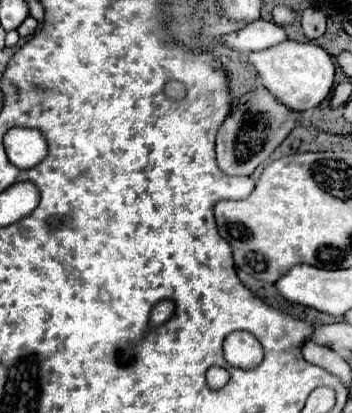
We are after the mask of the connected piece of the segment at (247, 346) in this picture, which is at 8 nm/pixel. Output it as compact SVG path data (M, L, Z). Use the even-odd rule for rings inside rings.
M247 331L231 333L223 343L223 353L231 365L241 369L257 367L263 361L263 349L259 341Z

